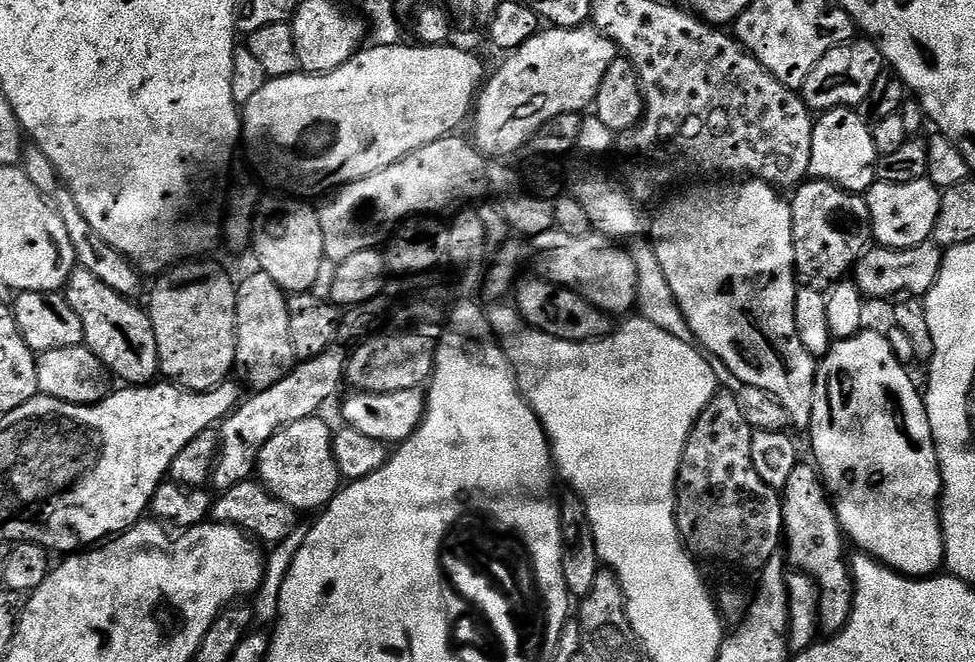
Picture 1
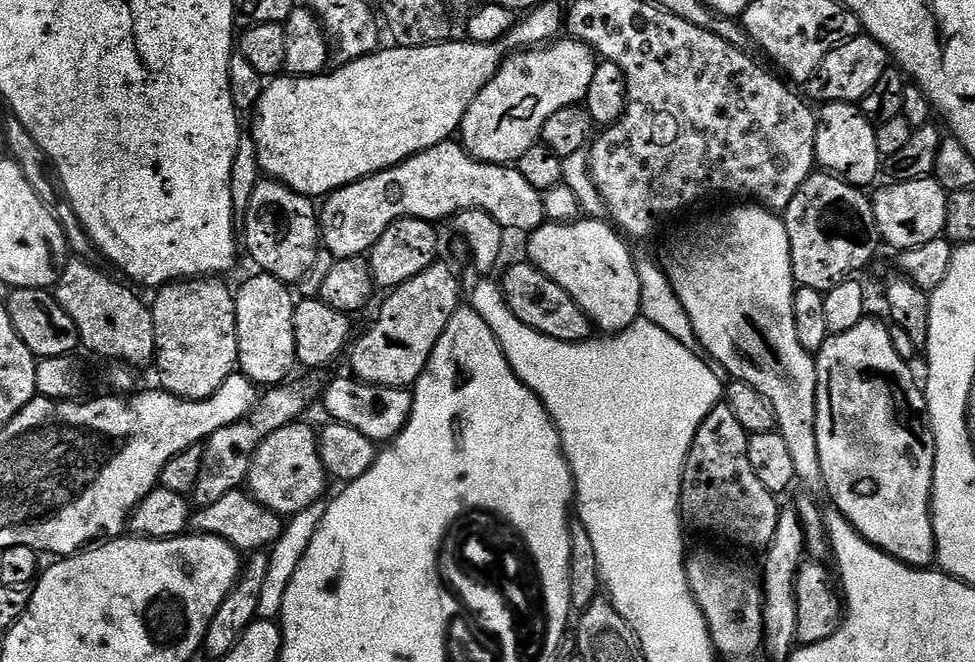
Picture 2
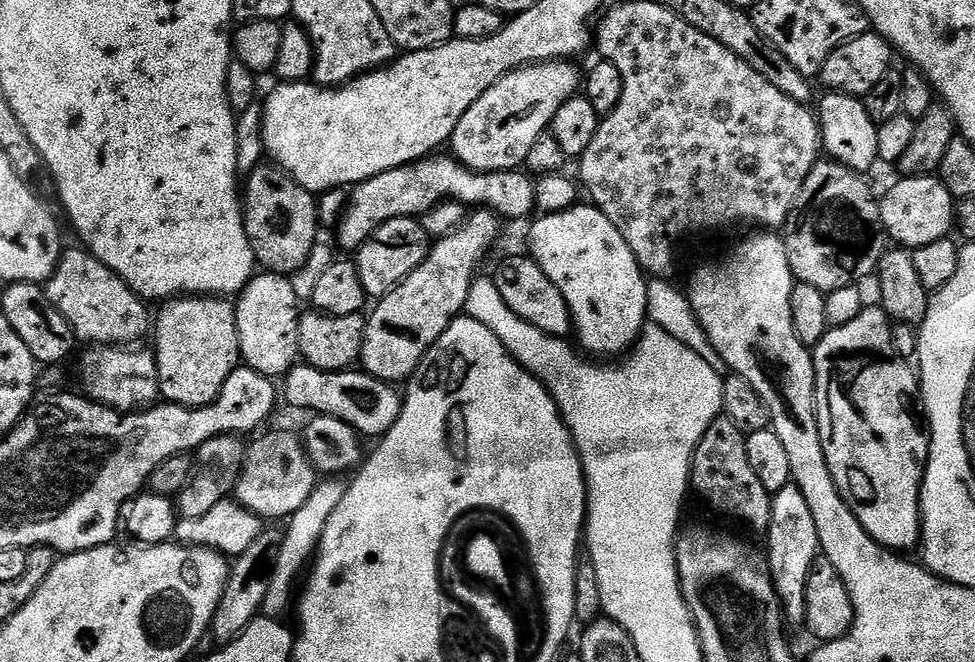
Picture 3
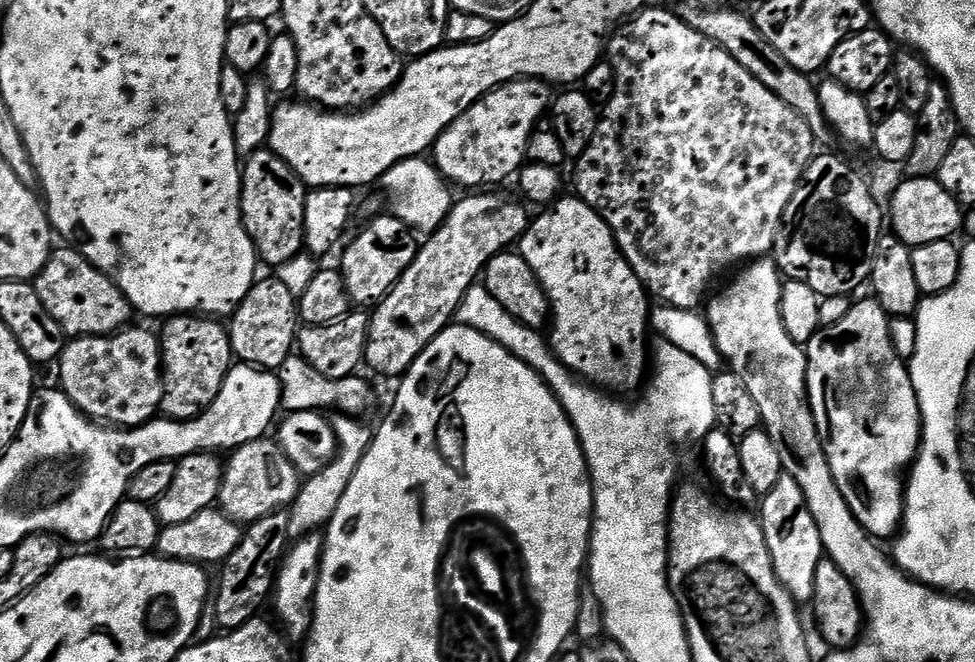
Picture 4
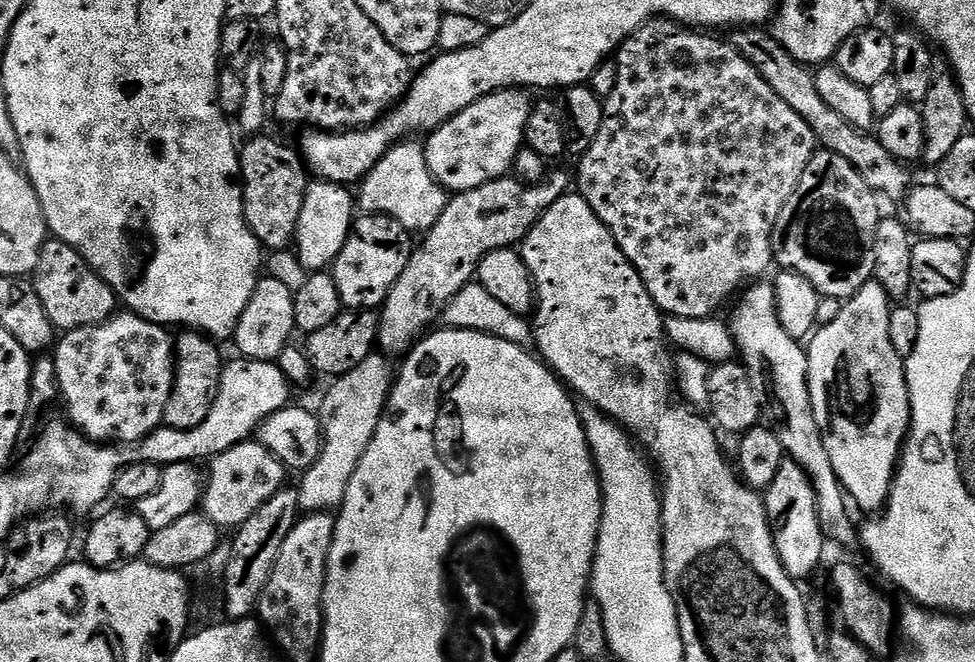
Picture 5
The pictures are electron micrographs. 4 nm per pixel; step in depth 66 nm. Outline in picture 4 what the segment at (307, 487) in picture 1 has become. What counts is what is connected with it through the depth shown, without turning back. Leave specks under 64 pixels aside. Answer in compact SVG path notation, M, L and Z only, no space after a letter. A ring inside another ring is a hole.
M265 438L243 444L227 457L224 465L224 477L220 487L218 507L220 511L247 526L277 510L291 505L302 487L302 477L296 471L290 458L280 449L275 439Z

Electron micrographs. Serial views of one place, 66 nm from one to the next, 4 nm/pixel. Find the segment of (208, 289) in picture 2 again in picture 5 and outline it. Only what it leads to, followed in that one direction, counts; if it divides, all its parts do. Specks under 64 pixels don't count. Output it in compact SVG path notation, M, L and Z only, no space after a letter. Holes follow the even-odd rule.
M184 330L174 340L174 379L172 393L164 407L163 427L190 430L206 422L210 406L214 406L216 392L220 389L220 375L224 373L225 357L220 357L221 345L195 330Z

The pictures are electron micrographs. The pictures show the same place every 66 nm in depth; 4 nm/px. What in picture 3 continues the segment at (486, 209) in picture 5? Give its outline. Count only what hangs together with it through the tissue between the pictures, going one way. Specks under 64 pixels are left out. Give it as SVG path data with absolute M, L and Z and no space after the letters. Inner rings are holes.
M476 210L464 220L459 227L453 229L447 236L441 236L429 247L428 257L409 276L401 282L390 294L379 297L375 301L376 309L369 311L364 325L364 337L362 338L362 350L359 363L363 371L375 380L385 382L407 381L416 372L416 368L422 362L422 358L432 349L434 342L448 328L450 321L464 312L466 298L470 294L470 286L477 275L476 267L480 259L488 252L488 247L500 236L501 217L487 211Z

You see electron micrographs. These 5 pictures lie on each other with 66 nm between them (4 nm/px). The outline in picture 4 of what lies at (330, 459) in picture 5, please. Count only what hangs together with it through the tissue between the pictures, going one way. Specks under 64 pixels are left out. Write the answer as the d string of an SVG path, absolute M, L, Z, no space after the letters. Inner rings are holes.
M336 414L331 417L331 422L338 445L337 454L322 471L303 481L300 492L287 509L289 537L299 538L309 536L311 532L320 532L332 521L338 502L342 502L342 494L346 494L346 486L350 486L350 478L354 478L354 470L358 470L358 462L362 462L372 444L373 429L368 429L357 417Z

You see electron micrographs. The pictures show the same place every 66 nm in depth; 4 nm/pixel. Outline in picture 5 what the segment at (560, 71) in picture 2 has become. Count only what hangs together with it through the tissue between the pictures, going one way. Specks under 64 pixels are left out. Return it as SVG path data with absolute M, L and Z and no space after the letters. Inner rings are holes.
M504 88L500 92L492 92L480 100L475 100L466 110L454 114L441 128L435 128L427 137L428 142L423 145L426 162L429 164L430 174L449 193L474 190L491 180L501 180L513 171L516 156L525 147L524 131L526 118L532 113L533 97L527 91L519 88Z

